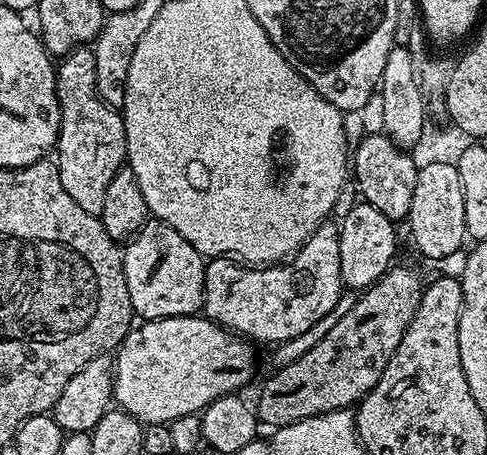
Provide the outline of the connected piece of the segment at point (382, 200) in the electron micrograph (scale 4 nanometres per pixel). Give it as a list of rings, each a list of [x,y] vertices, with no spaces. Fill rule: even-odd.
[[[384,132],[367,135],[358,146],[356,143],[351,154],[351,170],[355,178],[357,174],[360,197],[369,202],[371,208],[379,208],[379,212],[383,212],[383,216],[395,224],[406,221],[411,212],[411,196],[415,196],[415,180],[419,169],[419,162],[413,156],[410,151],[396,146]]]

